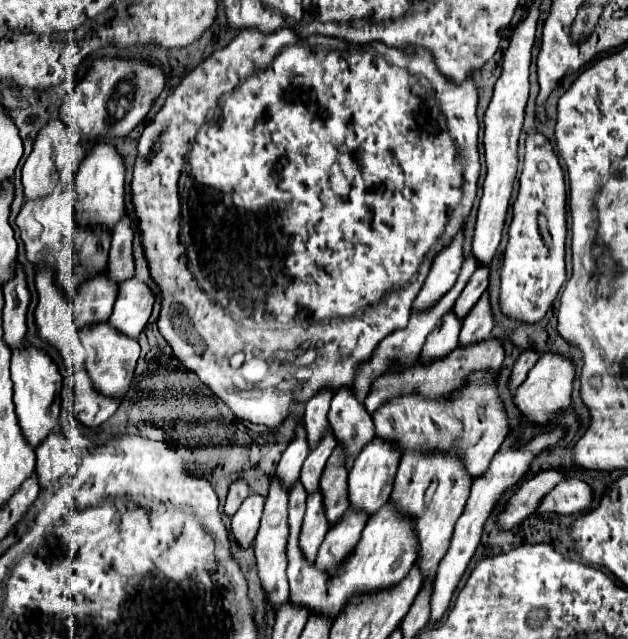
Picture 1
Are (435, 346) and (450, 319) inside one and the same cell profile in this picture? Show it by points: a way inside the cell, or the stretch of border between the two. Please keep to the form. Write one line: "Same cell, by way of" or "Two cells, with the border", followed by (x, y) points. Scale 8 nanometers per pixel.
Same cell, by way of (448, 337)

